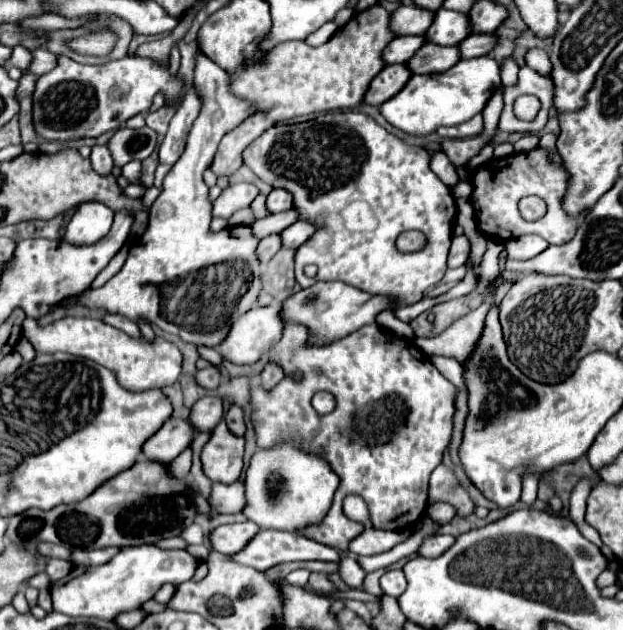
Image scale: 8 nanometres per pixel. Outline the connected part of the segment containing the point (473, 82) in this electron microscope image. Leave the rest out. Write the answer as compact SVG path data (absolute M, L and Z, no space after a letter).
M484 55L476 59L464 59L444 73L412 75L400 93L396 93L396 97L380 105L380 113L392 127L414 137L426 137L436 133L438 127L460 125L480 113L496 83L500 85L500 67L492 57Z

